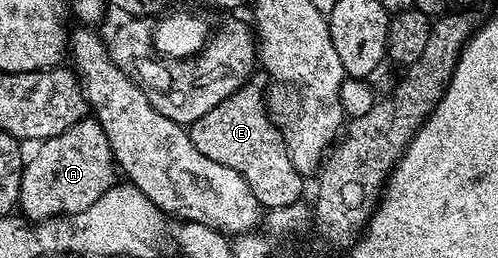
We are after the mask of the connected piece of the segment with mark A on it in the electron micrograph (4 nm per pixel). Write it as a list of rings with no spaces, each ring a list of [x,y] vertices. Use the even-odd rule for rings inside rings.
[[[95,118],[78,121],[70,130],[43,141],[37,148],[40,149],[25,163],[18,205],[29,221],[86,210],[117,183],[118,165],[112,156],[112,144]]]

